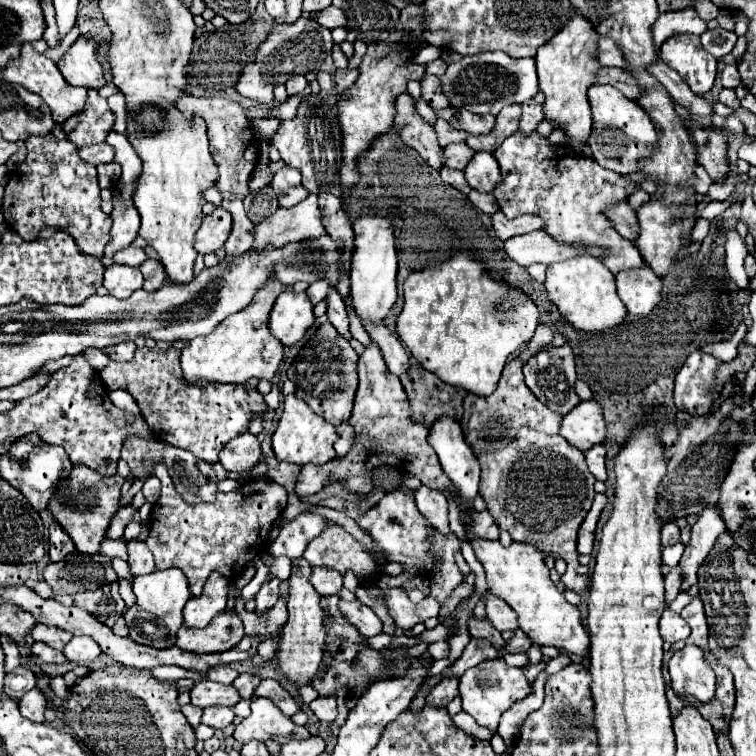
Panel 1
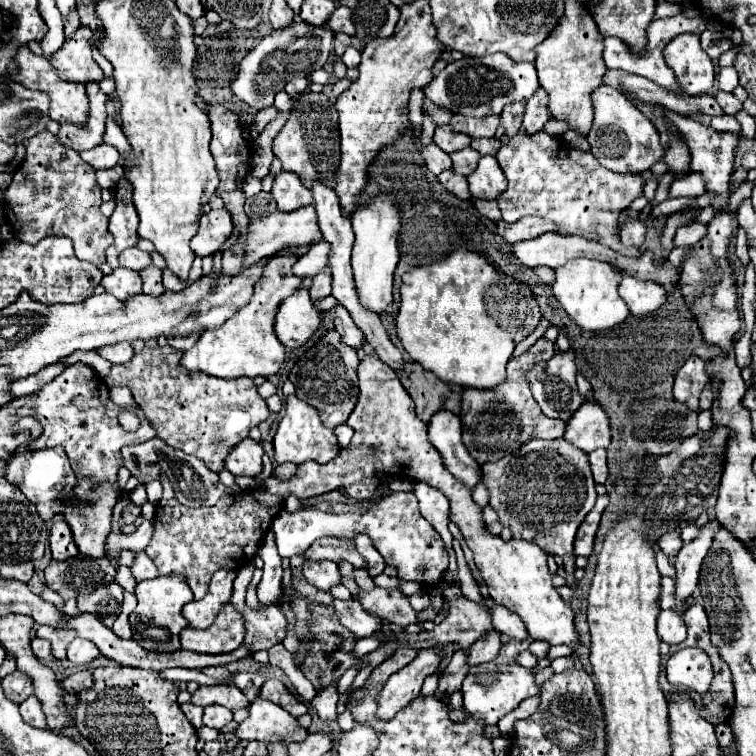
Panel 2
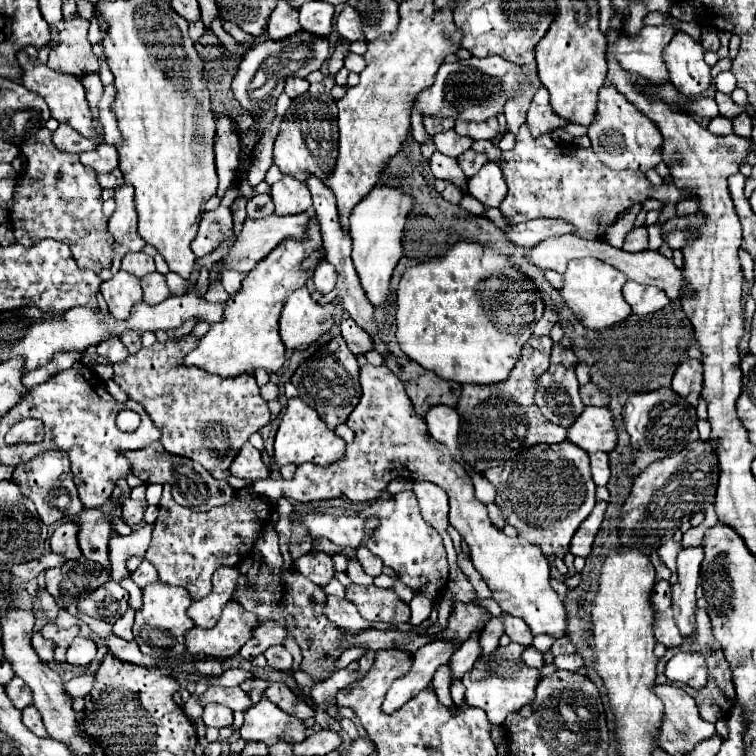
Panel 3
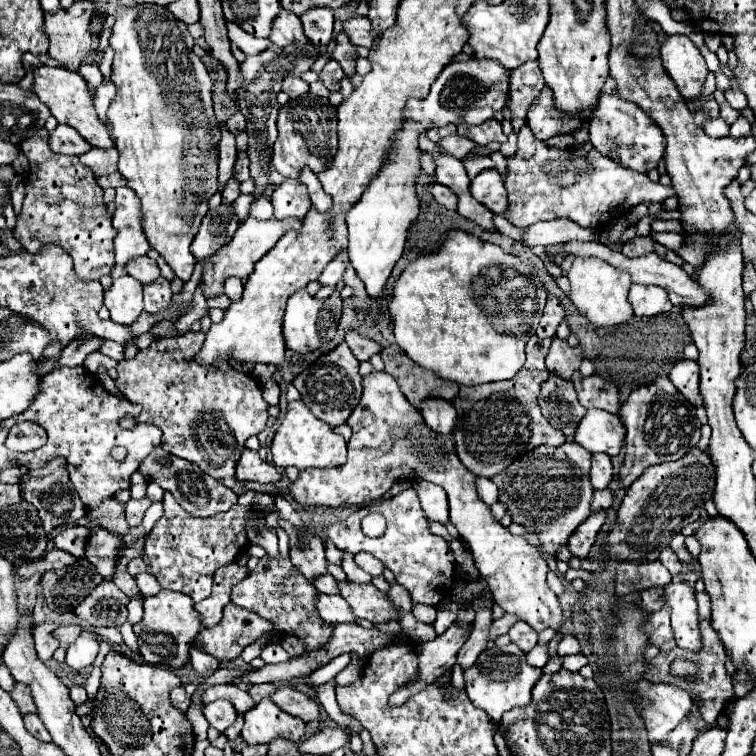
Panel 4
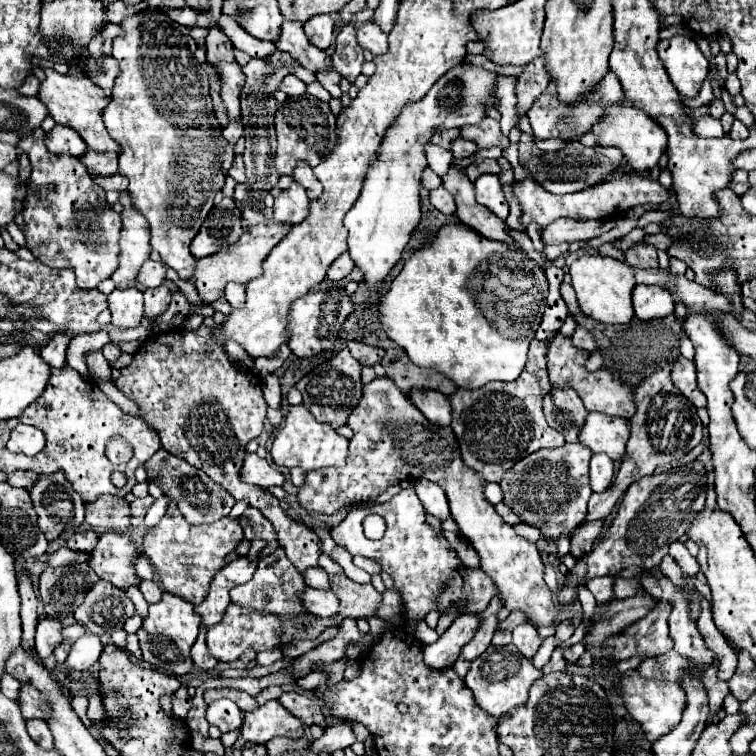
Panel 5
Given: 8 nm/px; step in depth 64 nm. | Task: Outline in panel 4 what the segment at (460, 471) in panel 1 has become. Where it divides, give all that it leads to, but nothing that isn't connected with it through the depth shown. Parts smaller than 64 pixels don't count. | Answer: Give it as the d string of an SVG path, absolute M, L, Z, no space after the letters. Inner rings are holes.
M426 398L420 404L420 412L422 412L426 424L438 434L448 436L456 424L456 410L452 408L450 402L446 402L442 398Z

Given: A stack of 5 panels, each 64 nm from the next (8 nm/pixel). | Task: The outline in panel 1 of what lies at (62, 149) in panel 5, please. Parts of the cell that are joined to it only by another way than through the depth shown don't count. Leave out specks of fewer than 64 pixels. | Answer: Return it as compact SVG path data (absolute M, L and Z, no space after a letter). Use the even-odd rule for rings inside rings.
M88 90L88 102L80 116L72 116L72 120L62 124L68 140L76 144L76 148L92 146L104 142L108 128L114 124L114 114L108 110L106 98L100 98L96 90Z

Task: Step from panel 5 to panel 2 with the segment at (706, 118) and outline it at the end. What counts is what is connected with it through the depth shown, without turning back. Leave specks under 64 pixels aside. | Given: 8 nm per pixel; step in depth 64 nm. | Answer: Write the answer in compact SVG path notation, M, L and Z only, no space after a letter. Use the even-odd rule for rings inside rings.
M718 116L718 118L712 118L710 126L718 132L740 132L740 124L736 122L734 116Z

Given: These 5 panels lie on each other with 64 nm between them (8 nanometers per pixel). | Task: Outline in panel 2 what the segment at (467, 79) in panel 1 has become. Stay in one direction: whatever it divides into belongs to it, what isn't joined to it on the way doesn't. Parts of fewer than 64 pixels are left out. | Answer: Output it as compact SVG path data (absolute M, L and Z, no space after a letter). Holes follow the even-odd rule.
M498 52L482 58L464 56L462 60L446 64L446 68L434 76L432 84L424 88L424 96L452 114L484 118L490 114L500 116L502 108L510 102L528 100L538 86L536 68L532 62L512 62L508 56Z

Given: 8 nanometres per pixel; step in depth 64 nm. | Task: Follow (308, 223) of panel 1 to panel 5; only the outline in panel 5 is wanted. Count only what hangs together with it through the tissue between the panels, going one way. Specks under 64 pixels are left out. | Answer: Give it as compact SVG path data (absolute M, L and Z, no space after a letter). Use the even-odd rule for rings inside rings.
M270 222L266 226L260 224L260 226L254 226L254 228L246 230L236 244L232 244L228 248L222 248L218 254L196 260L198 264L196 264L196 270L192 274L192 280L194 280L194 286L200 294L200 298L206 304L210 304L210 302L224 296L224 288L226 288L228 282L248 284L250 280L262 276L260 264L266 260L266 256L272 252L272 248L288 234L288 230L290 230L290 226L284 226L284 224L274 224L274 222Z

